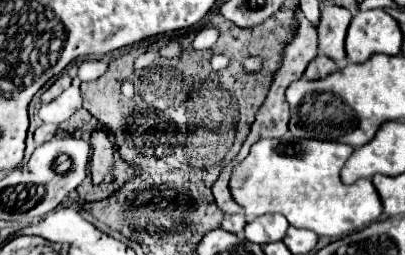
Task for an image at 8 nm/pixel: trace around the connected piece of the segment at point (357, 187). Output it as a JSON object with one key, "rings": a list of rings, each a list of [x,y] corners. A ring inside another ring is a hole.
{"rings":[[[293,136],[255,142],[249,156],[233,168],[231,192],[233,198],[247,210],[247,220],[263,214],[279,212],[291,226],[313,230],[319,236],[341,238],[373,224],[381,218],[383,206],[371,180],[357,180],[355,184],[341,182],[341,168],[353,154],[353,146],[341,142],[299,140]]]}

